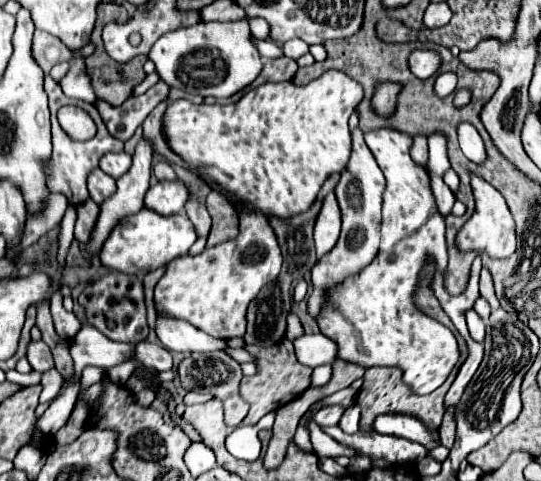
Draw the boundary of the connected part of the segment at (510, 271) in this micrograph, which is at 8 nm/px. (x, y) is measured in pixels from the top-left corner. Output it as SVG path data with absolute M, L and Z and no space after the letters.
M516 253L516 255L508 257L508 259L490 259L490 257L482 255L482 261L484 261L484 267L492 273L496 295L498 295L500 303L504 305L504 303L506 303L506 301L504 301L504 279L516 273L516 269L518 269L518 265L520 265L520 261L522 261L522 255Z

